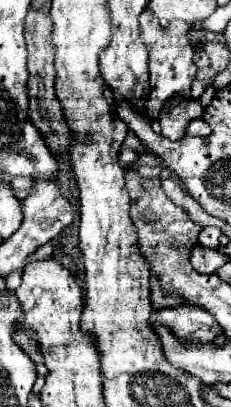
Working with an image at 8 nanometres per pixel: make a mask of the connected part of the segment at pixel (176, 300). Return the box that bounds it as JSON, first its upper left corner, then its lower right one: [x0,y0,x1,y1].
[150,275,186,310]

